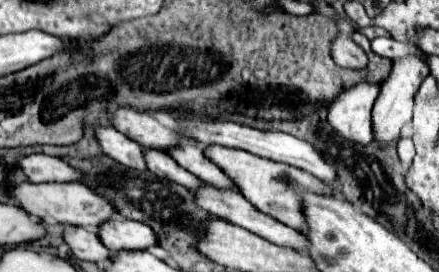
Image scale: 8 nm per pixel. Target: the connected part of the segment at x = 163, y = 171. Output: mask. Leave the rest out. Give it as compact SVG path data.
M146 150L146 166L152 174L178 182L178 184L186 186L188 190L198 188L198 184L202 182L198 176L190 174L186 168L180 168L180 164L176 164L172 160L172 156L168 156L166 152L160 152L160 150Z

